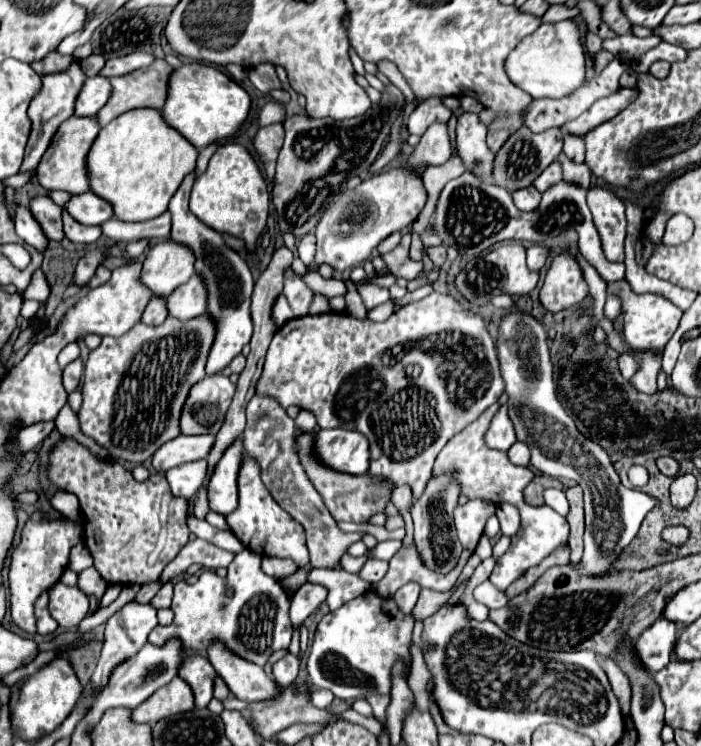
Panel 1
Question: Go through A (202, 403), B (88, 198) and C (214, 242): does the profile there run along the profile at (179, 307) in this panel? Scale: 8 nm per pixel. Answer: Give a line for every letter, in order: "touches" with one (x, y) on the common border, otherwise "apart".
A: apart
B: apart
C: touches (205, 288)

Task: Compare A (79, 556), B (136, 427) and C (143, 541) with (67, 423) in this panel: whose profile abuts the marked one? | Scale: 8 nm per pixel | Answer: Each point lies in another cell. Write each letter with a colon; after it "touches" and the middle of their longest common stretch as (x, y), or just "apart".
A: apart
B: touches (91, 437)
C: touches (87, 448)

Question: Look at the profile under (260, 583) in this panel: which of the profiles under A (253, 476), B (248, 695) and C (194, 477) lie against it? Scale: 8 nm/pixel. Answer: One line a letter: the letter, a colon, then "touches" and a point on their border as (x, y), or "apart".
A: touches (252, 550)
B: touches (234, 653)
C: apart

